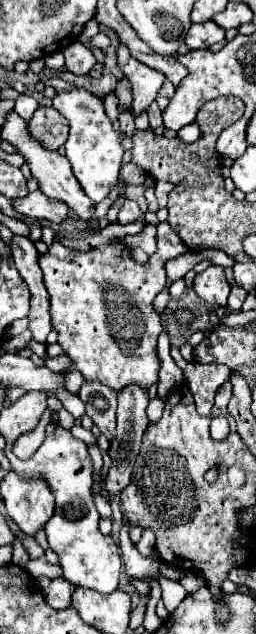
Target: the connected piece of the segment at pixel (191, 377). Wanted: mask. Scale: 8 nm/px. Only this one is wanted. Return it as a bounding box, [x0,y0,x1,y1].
[171,349,231,415]

